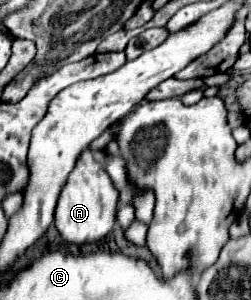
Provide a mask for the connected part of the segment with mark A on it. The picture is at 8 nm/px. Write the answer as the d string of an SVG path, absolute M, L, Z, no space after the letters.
M86 149L74 171L70 173L58 205L56 205L56 229L60 231L60 235L68 241L68 243L96 243L100 239L104 239L116 223L116 207L118 207L118 189L114 187L112 179L106 175L102 163L98 163L94 159L94 153L90 149Z

